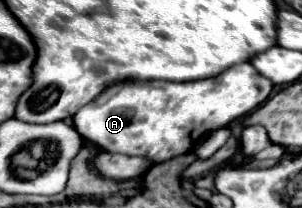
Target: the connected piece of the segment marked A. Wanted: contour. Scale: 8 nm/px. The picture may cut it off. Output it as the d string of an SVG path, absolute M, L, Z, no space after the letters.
M251 64L231 66L223 74L193 82L125 80L105 88L95 100L73 116L75 130L107 152L147 156L161 164L189 152L209 130L219 130L253 112L269 94L273 84Z

